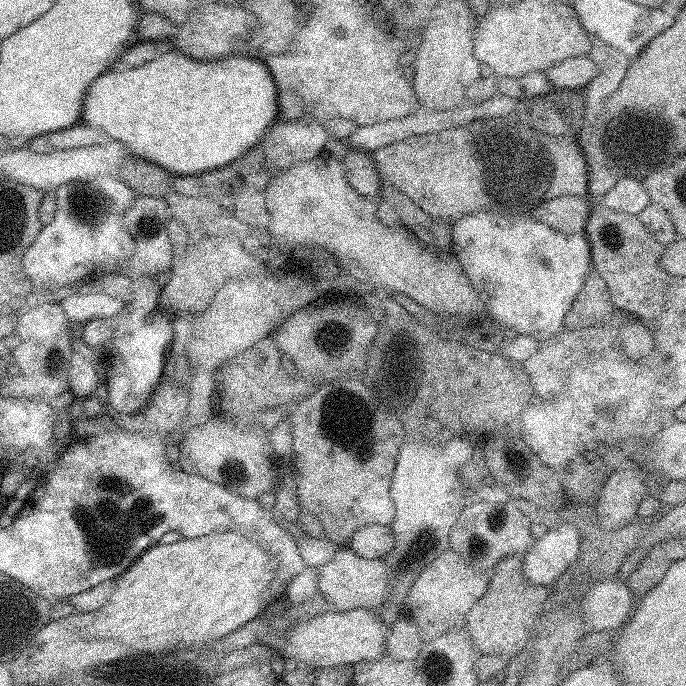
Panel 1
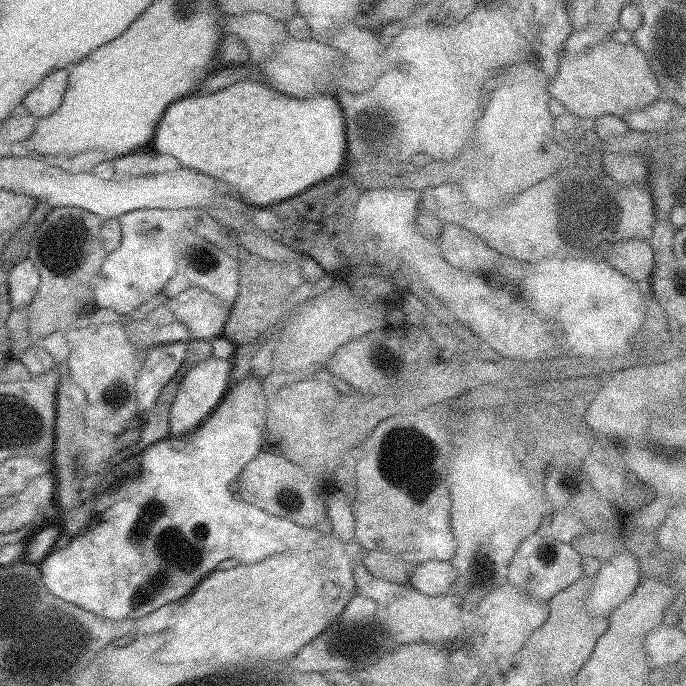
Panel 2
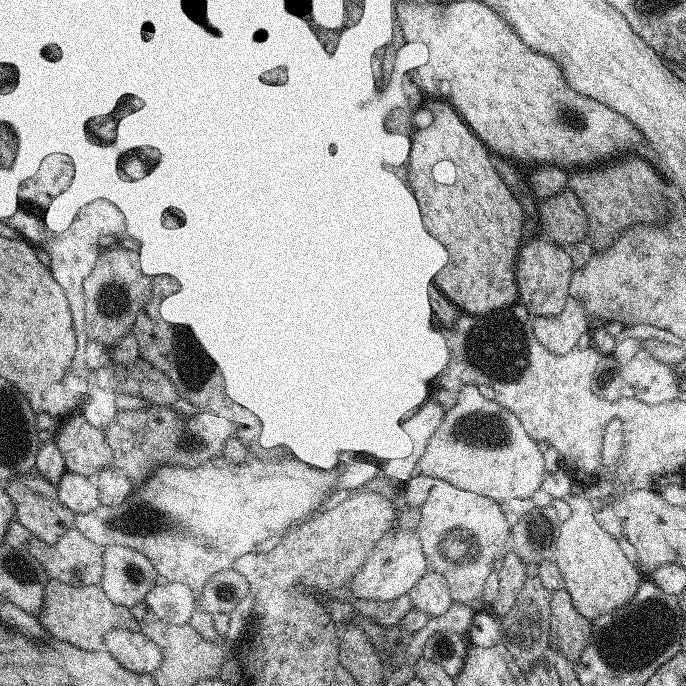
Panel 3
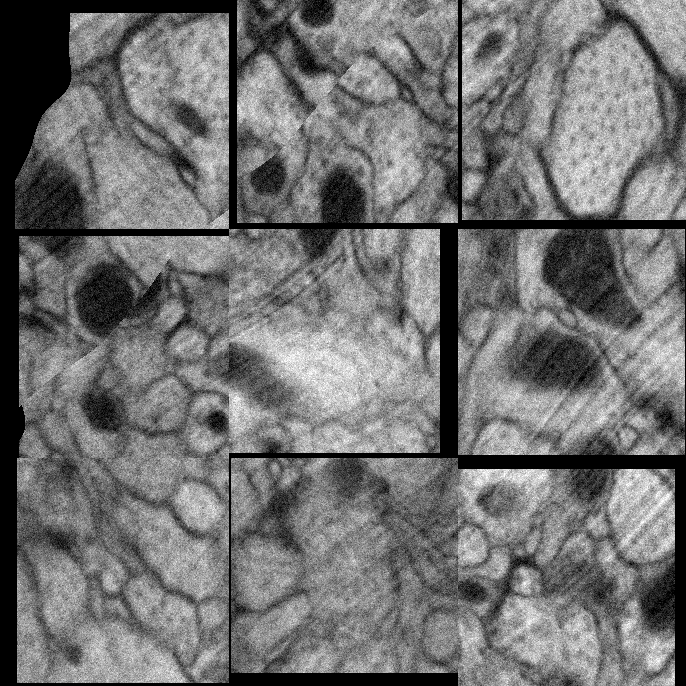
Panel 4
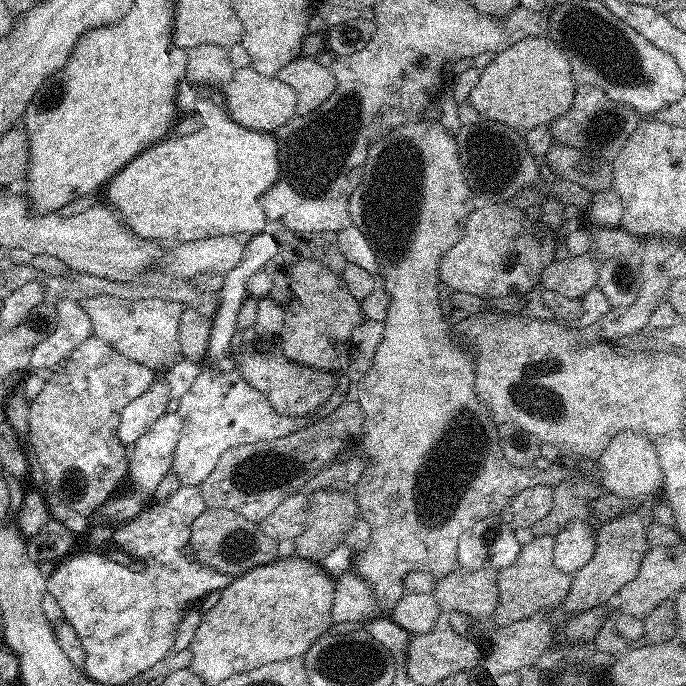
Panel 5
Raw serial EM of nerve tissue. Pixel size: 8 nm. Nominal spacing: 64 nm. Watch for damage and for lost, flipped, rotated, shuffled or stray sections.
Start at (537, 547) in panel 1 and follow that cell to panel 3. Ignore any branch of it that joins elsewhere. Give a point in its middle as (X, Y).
(139, 654)

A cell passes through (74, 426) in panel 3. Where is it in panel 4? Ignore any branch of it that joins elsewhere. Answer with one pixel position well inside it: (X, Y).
(260, 360)

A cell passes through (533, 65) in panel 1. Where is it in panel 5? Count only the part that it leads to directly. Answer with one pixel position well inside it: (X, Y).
(532, 83)

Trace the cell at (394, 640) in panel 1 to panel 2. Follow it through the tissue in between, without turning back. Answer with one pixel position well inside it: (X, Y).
(466, 668)

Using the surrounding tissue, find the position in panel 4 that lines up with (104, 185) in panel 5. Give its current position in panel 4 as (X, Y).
(626, 22)

